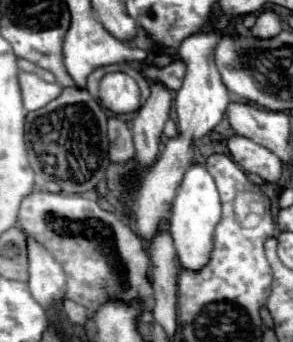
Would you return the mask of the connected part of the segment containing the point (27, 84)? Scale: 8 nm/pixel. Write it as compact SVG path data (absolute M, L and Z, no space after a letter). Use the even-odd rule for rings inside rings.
M20 72L18 82L22 92L22 102L27 112L44 108L48 102L56 100L62 94L60 84L48 84L30 72Z

